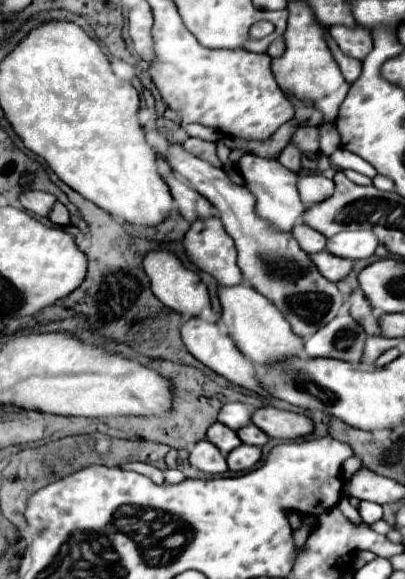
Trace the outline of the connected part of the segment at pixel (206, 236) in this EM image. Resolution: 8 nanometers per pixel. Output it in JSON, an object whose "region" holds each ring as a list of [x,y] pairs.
{"region":[[[218,215],[194,221],[184,237],[188,257],[198,269],[210,273],[224,285],[238,285],[242,273],[236,265],[236,249]]]}

